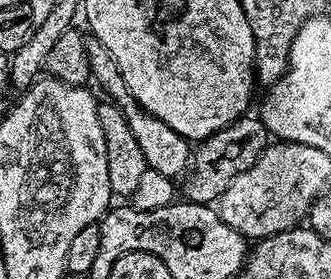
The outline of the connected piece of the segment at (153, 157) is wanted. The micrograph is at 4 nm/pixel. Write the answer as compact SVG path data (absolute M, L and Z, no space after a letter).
M93 37L88 38L87 52L94 82L99 82L112 95L108 96L122 107L125 121L129 121L129 129L133 129L133 137L137 137L137 146L141 149L141 153L145 153L148 168L157 173L165 173L165 177L170 179L182 176L186 172L193 154L193 147L189 140L181 133L177 133L177 129L169 129L169 125L165 125L165 121L153 117L144 107L140 107L136 103L125 85L125 77L121 77L121 69L117 69L117 61L113 61L109 49L105 49L105 45L101 45L101 41L97 41Z

